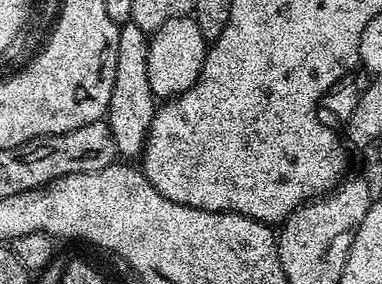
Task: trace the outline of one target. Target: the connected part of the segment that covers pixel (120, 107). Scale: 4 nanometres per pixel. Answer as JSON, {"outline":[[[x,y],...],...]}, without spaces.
{"outline":[[[123,23],[118,29],[116,45],[116,81],[112,81],[112,101],[108,105],[104,122],[112,129],[114,149],[119,156],[141,156],[156,110],[152,85],[148,82],[148,49],[150,35],[135,23]]]}

